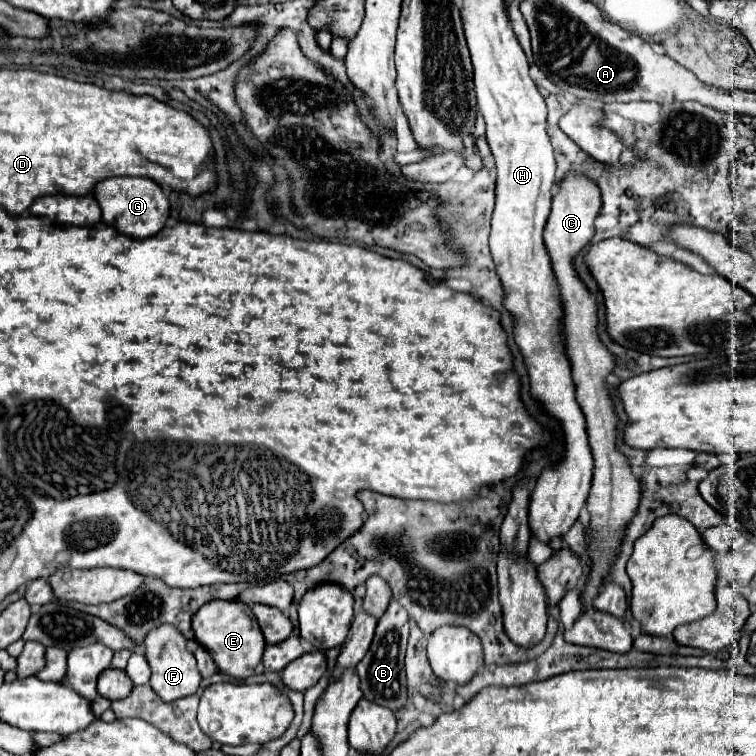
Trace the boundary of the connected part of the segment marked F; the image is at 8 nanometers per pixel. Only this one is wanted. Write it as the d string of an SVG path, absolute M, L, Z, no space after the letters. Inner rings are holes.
M167 625L155 627L155 631L147 635L147 641L143 645L145 645L145 657L153 671L151 687L163 701L177 701L181 697L189 697L199 691L201 675L197 671L195 655L189 653L187 641L183 639L183 635L179 635L179 631L175 631L175 627L167 627Z

